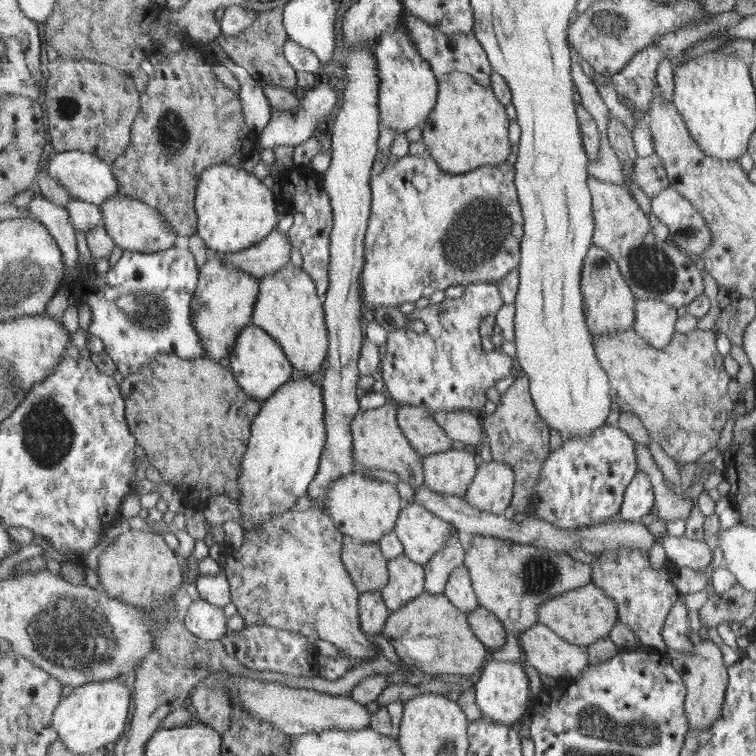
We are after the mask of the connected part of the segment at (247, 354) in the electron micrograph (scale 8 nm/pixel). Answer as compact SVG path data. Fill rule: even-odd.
M251 324L240 333L229 356L230 367L241 388L253 399L264 402L271 398L293 376L293 367L283 346L263 328Z

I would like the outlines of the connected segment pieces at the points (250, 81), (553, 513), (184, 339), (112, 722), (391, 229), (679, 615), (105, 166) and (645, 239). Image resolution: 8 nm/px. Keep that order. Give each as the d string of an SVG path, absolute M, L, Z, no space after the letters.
M227 58L222 64L240 82L239 96L243 100L245 120L255 133L260 133L267 128L273 114L269 99L264 94L263 83L252 78L243 66L235 64L231 58Z
M610 425L593 430L593 436L587 440L562 440L561 446L551 450L543 466L531 514L574 532L601 525L602 521L620 512L627 488L639 469L635 442L628 432Z
M176 247L151 254L124 249L120 259L105 277L94 270L89 274L89 280L83 280L83 298L92 311L89 332L93 337L103 340L105 350L114 358L124 377L137 372L161 354L176 354L184 359L206 358L201 335L195 329L191 314L191 304L194 302L199 280L200 269L195 254L188 249L179 250Z
M119 679L91 681L73 688L69 695L61 699L54 712L54 728L67 748L89 755L103 750L109 744L117 743L127 730L127 720L131 712L133 690Z
M409 154L398 160L395 164L386 165L383 172L372 177L370 182L372 190L372 206L370 224L366 234L366 256L363 278L361 278L364 306L373 312L379 306L399 306L405 302L417 302L421 298L429 299L431 294L437 290L447 290L449 286L463 284L466 287L473 283L485 281L497 282L512 270L520 266L522 255L522 240L525 230L525 218L523 218L522 204L516 187L516 166L508 162L499 165L483 165L474 171L462 174L451 174L445 172L429 155L410 156Z
M675 601L665 617L660 633L666 646L691 656L692 643L687 637L689 626L687 606L681 601Z
M79 151L54 152L49 156L47 169L53 178L70 192L73 199L101 205L103 202L107 202L111 196L115 198L123 191L119 179L115 177L113 166L96 154Z
M593 176L587 183L594 205L593 245L605 251L610 260L619 266L621 276L630 284L637 299L659 300L677 308L687 306L691 300L701 296L703 282L699 270L695 268L696 260L677 250L677 245L670 239L657 235L650 216L625 187Z

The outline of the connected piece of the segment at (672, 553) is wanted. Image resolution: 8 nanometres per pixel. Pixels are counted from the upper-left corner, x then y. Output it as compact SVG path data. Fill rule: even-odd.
M666 535L661 545L667 561L676 566L701 571L711 562L712 552L704 541L688 540L684 535L677 538Z

